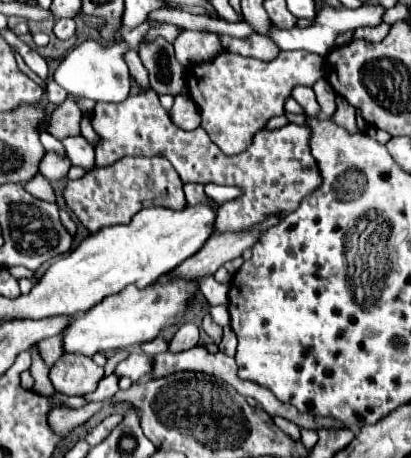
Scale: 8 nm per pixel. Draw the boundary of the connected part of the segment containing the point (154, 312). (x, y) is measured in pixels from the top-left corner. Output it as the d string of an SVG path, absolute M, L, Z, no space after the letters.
M187 280L157 282L143 290L127 286L123 292L113 294L111 298L103 298L103 302L95 304L91 310L69 320L67 328L63 330L63 354L83 354L91 358L97 352L105 354L149 342L161 330L177 322L177 316L185 312L187 300L195 294L195 290L197 282Z

